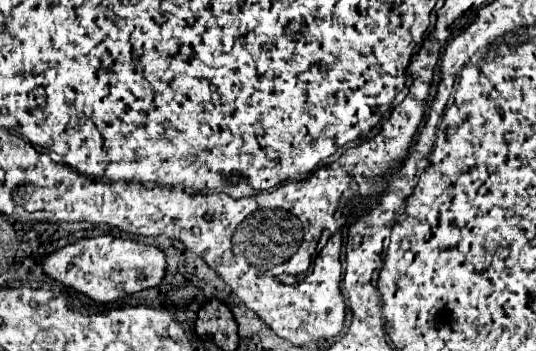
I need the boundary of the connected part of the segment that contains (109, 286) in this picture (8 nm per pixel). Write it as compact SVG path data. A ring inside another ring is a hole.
M113 236L87 238L43 258L43 270L47 276L83 292L95 302L104 304L112 303L125 294L139 292L143 288L159 286L165 276L165 268L167 262L161 248Z

